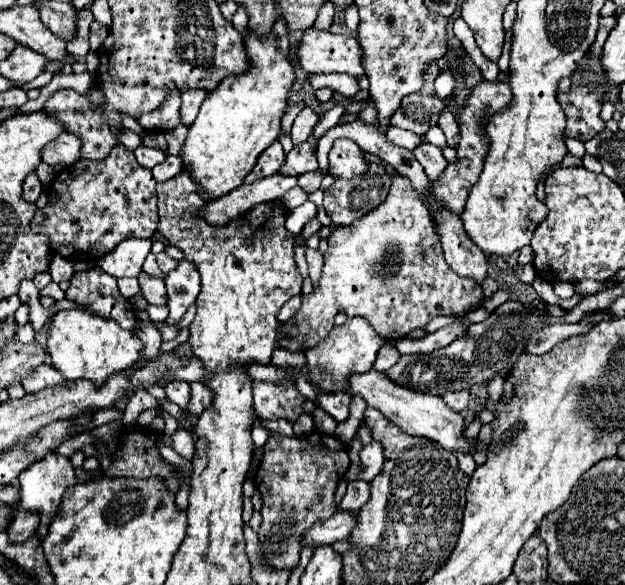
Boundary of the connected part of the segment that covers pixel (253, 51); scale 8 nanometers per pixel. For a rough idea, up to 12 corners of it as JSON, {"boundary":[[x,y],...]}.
{"boundary":[[290,30],[206,96],[180,152],[206,198],[244,182],[296,82]]}

